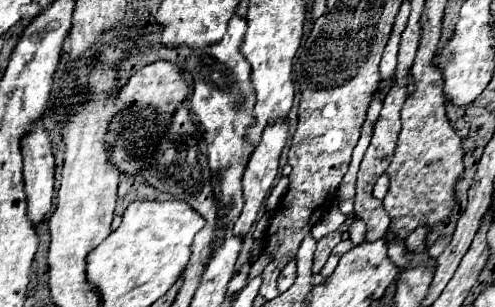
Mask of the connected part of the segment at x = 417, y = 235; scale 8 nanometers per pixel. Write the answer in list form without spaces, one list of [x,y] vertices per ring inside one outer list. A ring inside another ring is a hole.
[[[417,228],[415,232],[411,232],[405,240],[405,248],[409,252],[417,252],[417,250],[423,250],[423,244],[425,244],[425,238],[427,238],[427,232],[425,228]]]

